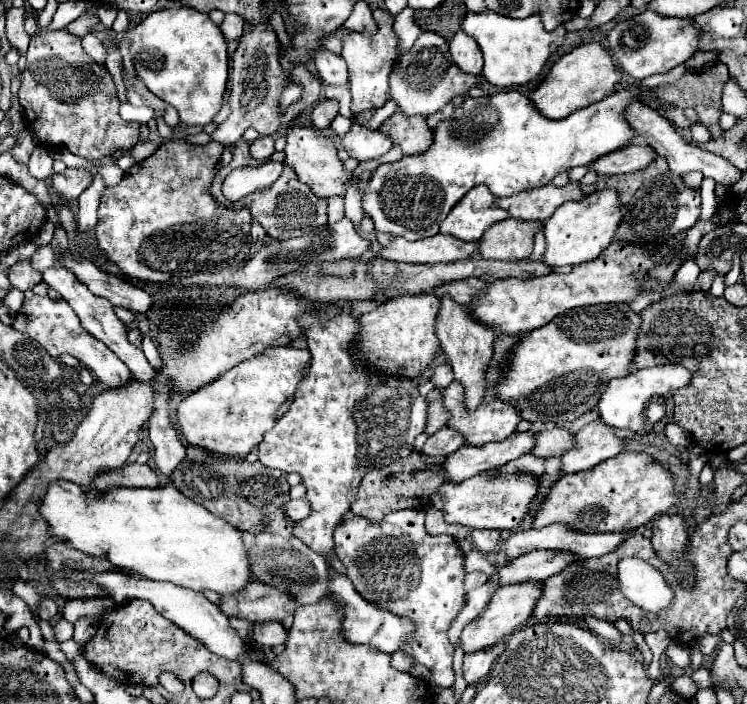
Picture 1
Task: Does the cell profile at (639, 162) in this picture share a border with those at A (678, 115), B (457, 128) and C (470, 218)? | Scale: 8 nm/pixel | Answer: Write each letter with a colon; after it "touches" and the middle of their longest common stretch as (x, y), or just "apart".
A: apart
B: touches (610, 152)
C: apart

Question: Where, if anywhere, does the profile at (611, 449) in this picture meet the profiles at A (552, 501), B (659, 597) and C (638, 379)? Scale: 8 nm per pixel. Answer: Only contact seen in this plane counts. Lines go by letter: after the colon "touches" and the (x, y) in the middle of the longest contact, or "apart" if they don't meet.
A: touches (595, 465)
B: apart
C: touches (608, 424)

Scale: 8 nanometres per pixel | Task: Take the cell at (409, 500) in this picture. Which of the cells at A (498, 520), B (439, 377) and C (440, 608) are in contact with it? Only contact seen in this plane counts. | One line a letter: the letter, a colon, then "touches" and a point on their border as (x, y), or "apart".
A: touches (438, 488)
B: apart
C: touches (385, 515)

